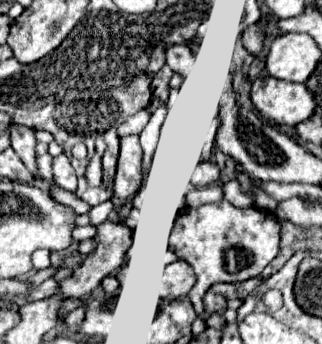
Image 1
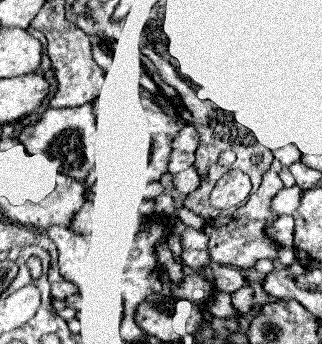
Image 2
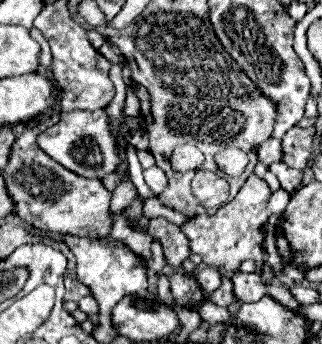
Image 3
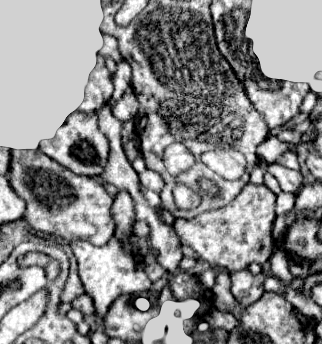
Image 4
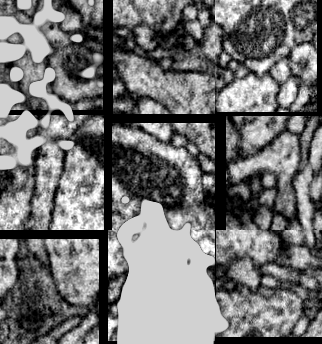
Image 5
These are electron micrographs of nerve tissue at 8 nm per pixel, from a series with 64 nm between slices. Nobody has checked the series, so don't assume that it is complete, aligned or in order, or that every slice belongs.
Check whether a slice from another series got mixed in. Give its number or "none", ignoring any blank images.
5

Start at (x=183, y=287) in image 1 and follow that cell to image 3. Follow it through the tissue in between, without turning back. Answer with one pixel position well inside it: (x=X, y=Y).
(x=186, y=292)

